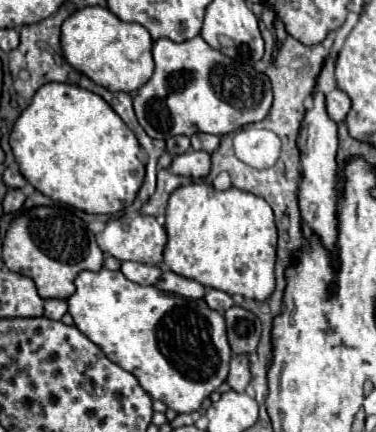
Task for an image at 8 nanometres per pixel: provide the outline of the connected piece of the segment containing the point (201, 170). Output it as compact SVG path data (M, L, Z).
M189 151L183 155L173 157L171 163L171 173L175 175L183 175L183 177L191 177L191 179L203 179L209 175L211 171L211 157L205 151Z

